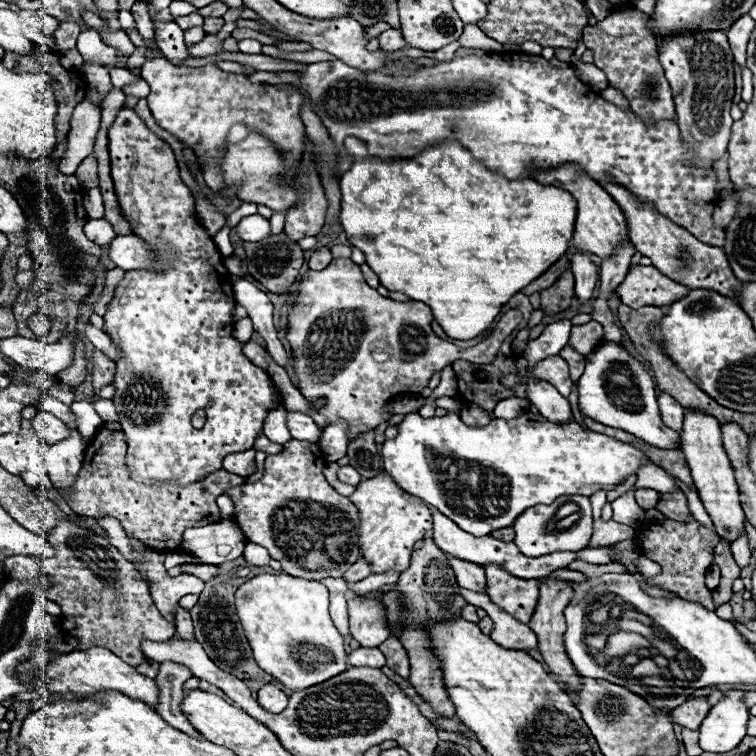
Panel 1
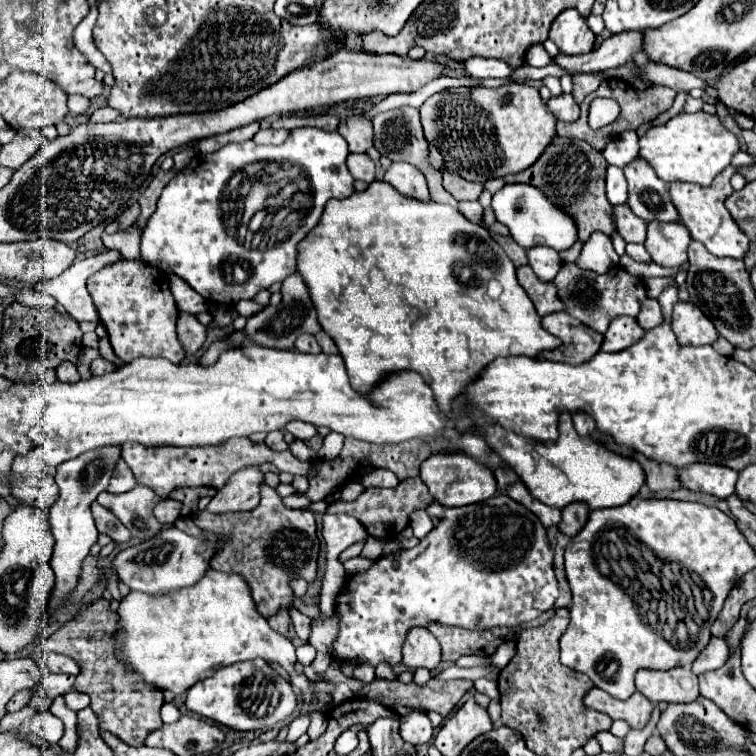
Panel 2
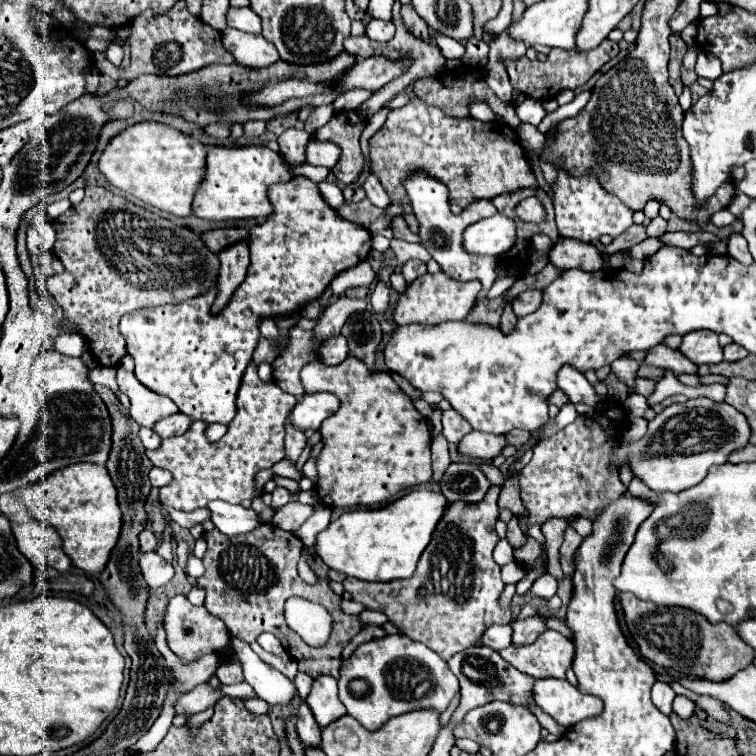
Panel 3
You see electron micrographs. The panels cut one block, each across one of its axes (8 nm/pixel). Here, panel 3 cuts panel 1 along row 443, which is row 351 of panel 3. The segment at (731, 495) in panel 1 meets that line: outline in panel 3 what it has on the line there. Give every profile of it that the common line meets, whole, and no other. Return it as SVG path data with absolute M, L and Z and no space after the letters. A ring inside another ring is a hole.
M694 330L684 334L680 352L694 364L722 362L722 346L718 344L718 334L712 330Z

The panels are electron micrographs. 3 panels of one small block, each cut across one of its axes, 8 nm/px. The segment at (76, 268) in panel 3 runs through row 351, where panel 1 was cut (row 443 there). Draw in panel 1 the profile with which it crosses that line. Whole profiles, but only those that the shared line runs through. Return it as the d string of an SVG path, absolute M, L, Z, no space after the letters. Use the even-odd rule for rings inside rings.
M104 422L100 432L92 438L84 452L84 464L76 474L76 480L70 488L58 490L68 506L80 514L90 518L112 516L116 518L124 532L142 540L152 550L168 554L176 552L182 546L182 536L186 528L196 528L204 524L212 524L220 520L220 510L216 506L216 498L224 494L232 486L240 486L246 482L240 476L230 472L214 472L204 480L190 484L188 488L176 488L170 484L136 484L128 476L124 456L126 456L124 432L118 422Z

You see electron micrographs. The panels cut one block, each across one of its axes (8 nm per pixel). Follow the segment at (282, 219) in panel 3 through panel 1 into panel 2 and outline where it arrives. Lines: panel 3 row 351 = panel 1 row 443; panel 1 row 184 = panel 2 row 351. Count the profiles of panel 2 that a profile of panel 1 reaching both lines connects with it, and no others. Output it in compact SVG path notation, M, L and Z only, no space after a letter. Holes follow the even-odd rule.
M118 260L88 278L88 292L120 360L132 362L140 356L160 356L172 364L180 364L186 358L186 350L176 336L178 308L168 286L168 276L160 268L142 260Z

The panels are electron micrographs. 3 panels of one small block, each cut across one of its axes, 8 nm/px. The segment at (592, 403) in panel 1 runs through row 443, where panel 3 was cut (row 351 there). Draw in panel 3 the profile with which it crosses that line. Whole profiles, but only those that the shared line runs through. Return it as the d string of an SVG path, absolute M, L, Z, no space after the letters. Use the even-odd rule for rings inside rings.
M656 344L650 350L646 350L646 356L644 356L642 362L650 364L650 366L664 368L664 370L672 370L674 374L682 374L682 372L694 374L696 368L698 368L692 360L684 358L682 352L672 350L668 346L664 346L664 344Z

